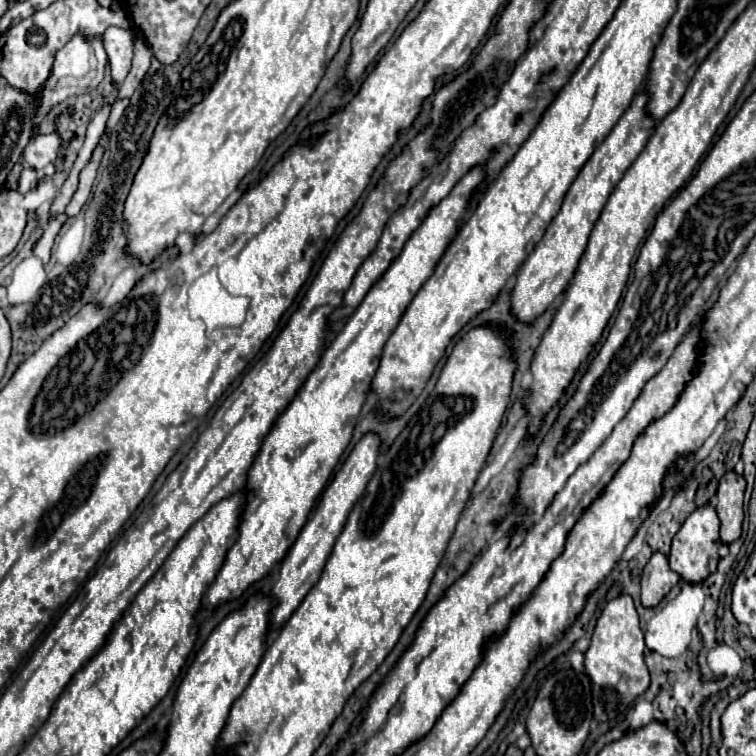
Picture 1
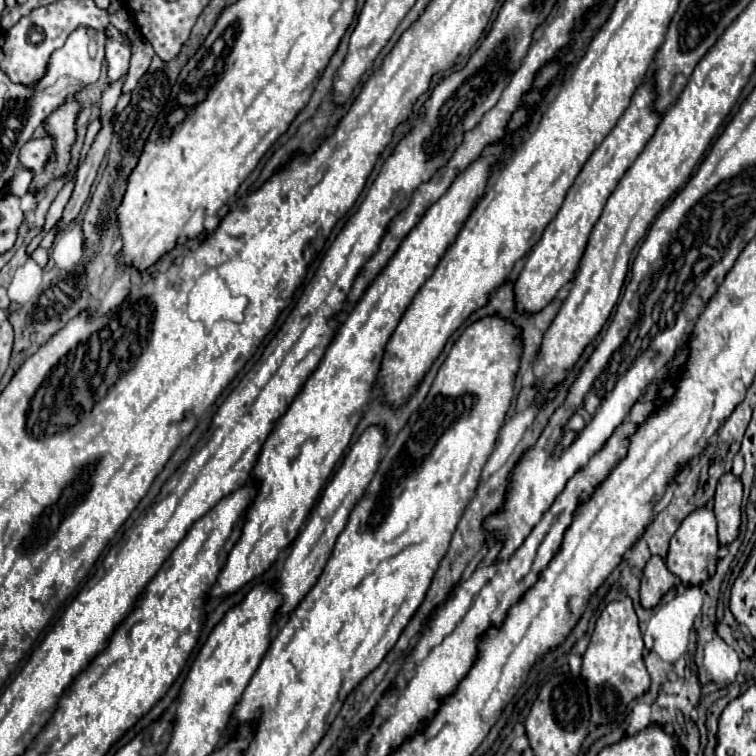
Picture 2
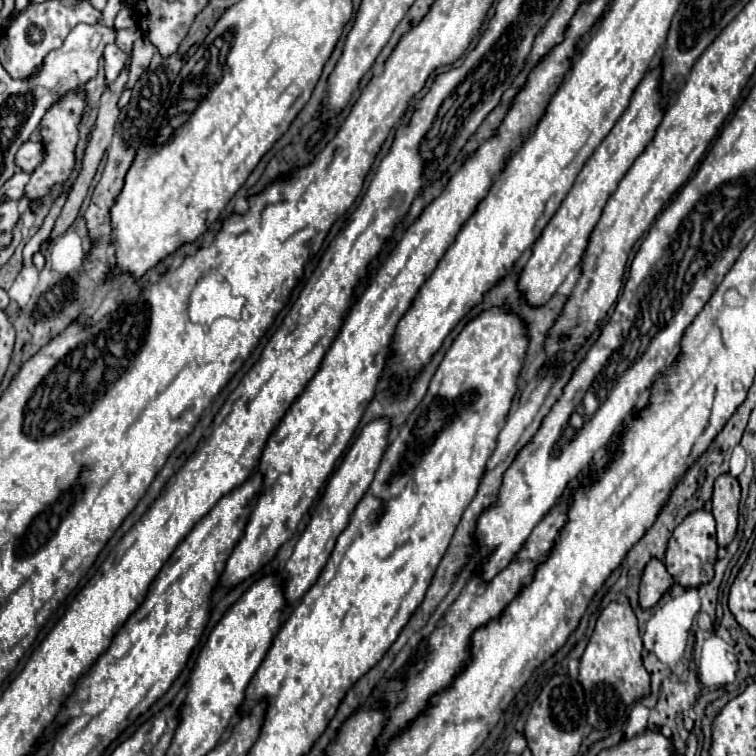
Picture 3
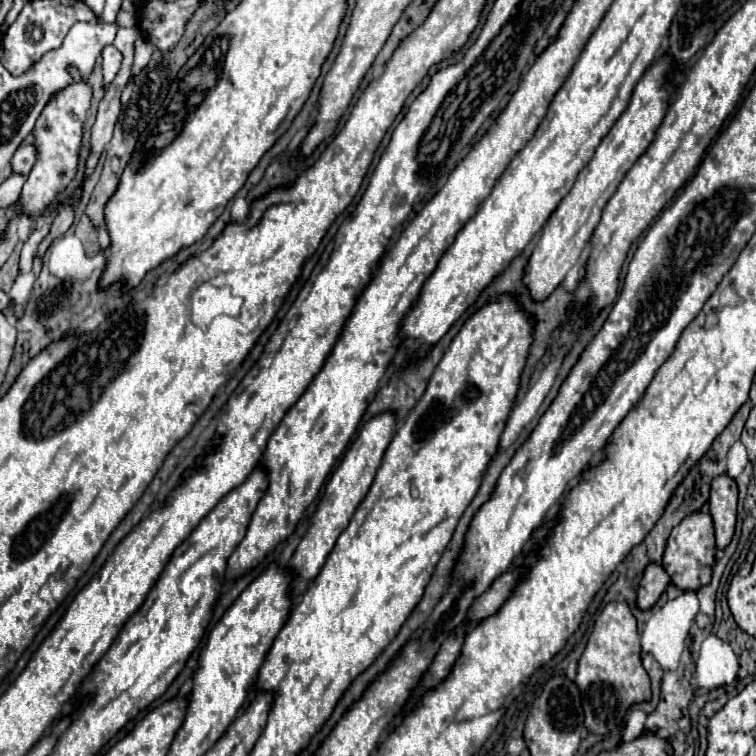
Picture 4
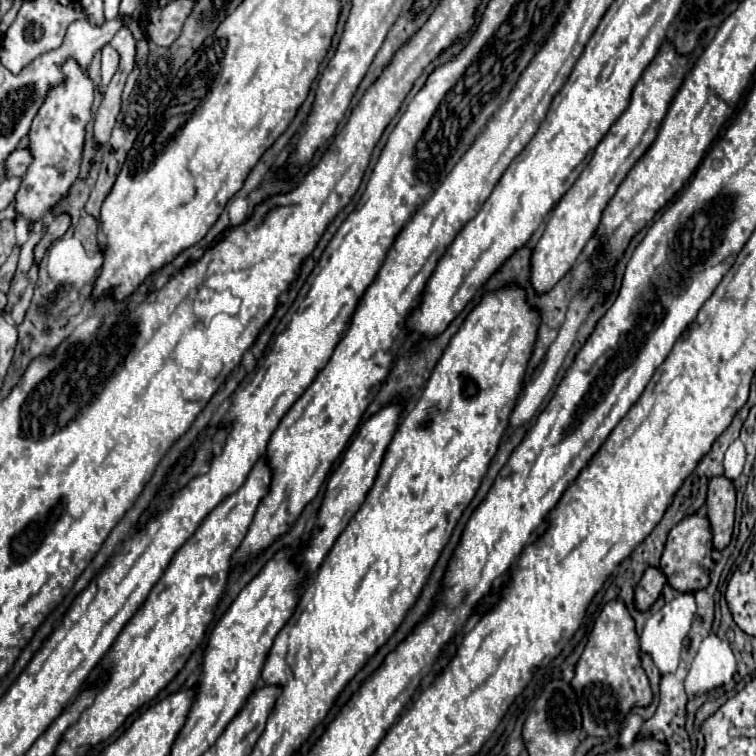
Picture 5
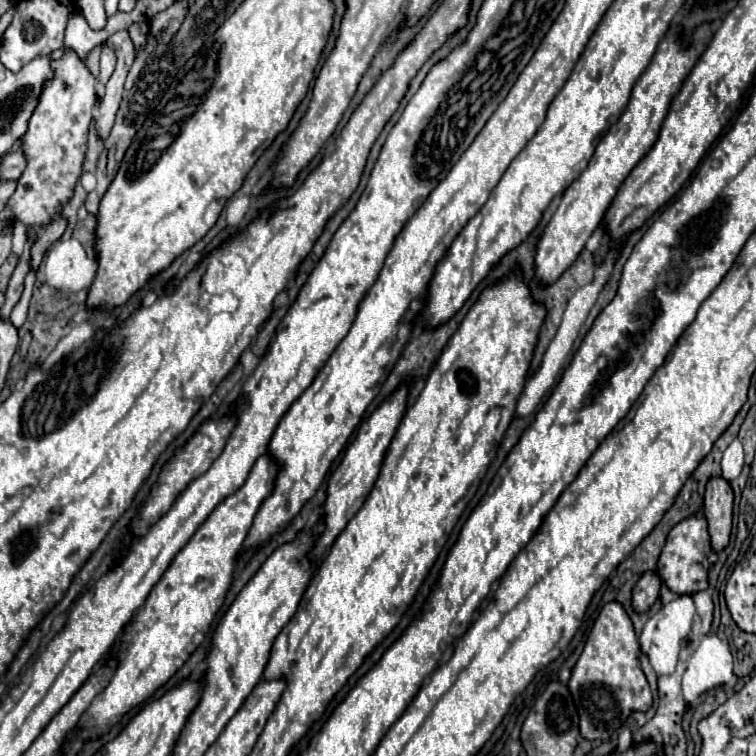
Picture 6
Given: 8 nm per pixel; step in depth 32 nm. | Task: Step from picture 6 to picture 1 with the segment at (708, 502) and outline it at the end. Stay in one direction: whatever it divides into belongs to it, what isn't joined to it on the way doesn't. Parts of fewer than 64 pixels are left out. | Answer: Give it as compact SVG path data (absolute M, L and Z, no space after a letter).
M726 472L718 486L718 504L716 512L720 516L720 538L724 544L734 542L742 534L744 522L744 490L746 482L742 474Z

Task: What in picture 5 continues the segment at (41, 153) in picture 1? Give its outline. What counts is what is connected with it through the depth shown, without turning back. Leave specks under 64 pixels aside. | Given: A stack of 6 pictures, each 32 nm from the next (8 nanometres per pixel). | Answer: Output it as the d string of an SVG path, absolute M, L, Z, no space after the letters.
M28 146L14 150L14 154L6 160L8 176L24 176L30 164L32 164L32 152L28 150Z

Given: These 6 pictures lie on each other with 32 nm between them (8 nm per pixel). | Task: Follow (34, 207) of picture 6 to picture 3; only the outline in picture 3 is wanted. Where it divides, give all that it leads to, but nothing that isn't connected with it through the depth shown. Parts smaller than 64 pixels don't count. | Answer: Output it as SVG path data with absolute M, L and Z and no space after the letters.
M82 88L74 90L72 94L66 94L56 106L52 106L46 116L40 122L40 130L42 130L42 140L46 142L46 156L40 164L40 168L36 168L30 176L30 182L26 186L26 196L34 200L34 206L40 204L40 198L44 194L48 194L50 186L56 182L66 182L72 166L74 166L74 148L78 142L78 124L80 118L86 110L86 98L82 96Z

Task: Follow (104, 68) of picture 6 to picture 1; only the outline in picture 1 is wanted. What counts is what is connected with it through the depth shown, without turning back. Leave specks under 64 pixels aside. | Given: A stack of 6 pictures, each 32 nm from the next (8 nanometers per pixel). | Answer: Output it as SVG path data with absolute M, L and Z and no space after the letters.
M110 26L104 34L104 50L110 60L110 70L114 82L122 82L132 68L136 34L130 28Z

